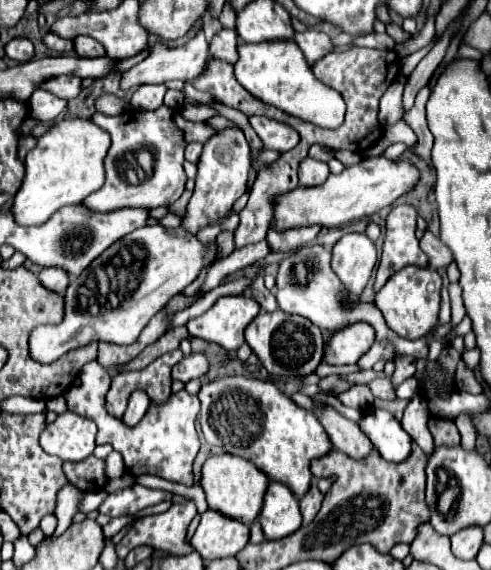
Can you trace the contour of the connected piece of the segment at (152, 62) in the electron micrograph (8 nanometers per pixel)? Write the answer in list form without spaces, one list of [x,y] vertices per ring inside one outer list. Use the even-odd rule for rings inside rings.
[[[202,29],[186,45],[182,45],[182,47],[170,49],[170,47],[164,47],[164,45],[154,45],[150,49],[150,55],[142,63],[138,63],[132,69],[128,69],[128,71],[122,73],[122,77],[120,77],[120,89],[128,91],[132,87],[140,87],[140,85],[146,85],[146,83],[168,83],[172,79],[180,79],[180,81],[194,79],[200,73],[200,69],[204,69],[208,57],[210,57],[208,43],[204,39],[204,31]]]

